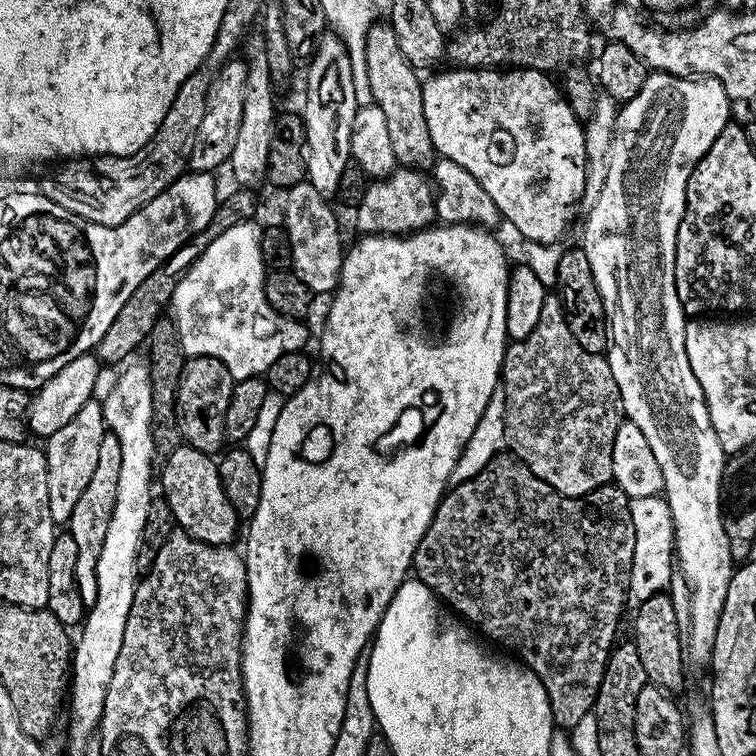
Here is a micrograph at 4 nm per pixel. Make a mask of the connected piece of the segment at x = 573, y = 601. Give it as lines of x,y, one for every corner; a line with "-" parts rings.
501,454
495,456
478,474
474,474
474,478
464,480
445,491
426,534
422,534
422,542
418,542
414,550
411,571
415,579
421,580
434,595
439,596
457,617
463,618
477,629
480,627
490,639
497,640
504,648
509,648
504,650
515,654
531,668
546,690
555,727
571,730
578,726
578,722
582,722
582,718
586,718
588,712
595,709
604,667
608,665
608,656
618,640
616,627
619,626
620,615
624,612
624,596
626,600
633,558
634,518
630,518
630,497
621,488
616,487
615,483
602,485
585,496
564,496
536,477
518,457

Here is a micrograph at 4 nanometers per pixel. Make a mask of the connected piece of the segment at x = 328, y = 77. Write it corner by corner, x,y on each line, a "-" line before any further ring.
336,34
321,36
308,68
308,93
304,96
304,125
308,139
307,183
313,184
326,198
340,187
344,169
349,167
352,147
350,138
354,130
354,114
358,107
354,94
354,74
350,54
344,41

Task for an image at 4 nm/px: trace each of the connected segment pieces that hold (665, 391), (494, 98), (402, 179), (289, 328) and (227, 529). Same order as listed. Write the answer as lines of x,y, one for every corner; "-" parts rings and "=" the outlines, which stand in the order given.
658,71
649,74
642,90
638,90
638,94
634,94
634,98
630,98
630,102
623,105
616,113
616,132
612,135
606,182
600,193
591,201
592,209
589,210
588,217
584,220
584,241
582,241
586,258
590,258
590,270
594,274
598,294
602,294
604,314
608,322
610,343
606,349
606,366
614,374
614,379
618,382
618,389
621,390
625,417
632,420
634,426
638,426
638,430
642,430
642,434
646,434
646,442
650,442
650,450
654,450
654,458
658,458
658,466
662,466
663,495
670,506
670,514
676,530
674,556
678,561
678,572
684,576
690,591
692,591
690,628
686,635
686,656
691,663
693,660
696,664
704,665
707,665
712,658
714,638
718,634
718,618
722,614
722,606
726,602
726,590
730,590
730,578
734,571
734,557
732,543
724,529
722,515
722,485
726,453
718,442
718,434
712,425
710,410
706,406
706,398
702,394
702,386
698,382
698,378
694,378
694,370
690,370
690,358
686,358
686,334
684,333
686,317
676,289
676,239
678,238
678,226
684,217
688,179
692,171
696,169
696,163
706,154
706,150
710,150
710,146
714,146
714,138
718,138
718,134
722,134
722,130
730,123
728,107
730,107
730,101
726,90
716,80
671,76
=
459,66
451,69
453,72
440,72
437,76
432,76
423,81
422,90
422,110
426,110
426,126
430,126
430,138
433,149
443,159
450,162
458,162
462,170
474,174
476,181
494,198
494,206
498,206
501,217
505,221
509,220
522,235
525,241
533,244
547,244
549,246
557,243
556,239
567,230
572,224
572,219
576,216
576,203
585,199
584,187
588,177
588,159
586,158
586,138
584,137
585,125
581,117
574,114
574,110
568,104
567,99
556,84
551,75
546,72
539,72
533,68
509,68
501,70
499,68
462,68
=
397,167
383,178
376,178
365,187
364,197
360,203
355,205
356,212
356,228
360,234
375,234
377,236
403,236
413,232
422,232
425,228
433,227
434,221
437,219
436,202
434,199
434,188
424,177
423,171
415,168
=
246,220
232,226
226,234
219,235
180,278
170,303
170,317
185,357
218,358
218,362
222,362
226,370
230,370
233,381
245,380
251,376
264,376
268,367
278,362
282,354
301,351
305,347
303,344
308,340
307,323
278,314
272,309
270,302
266,302
266,269
260,245
261,231
261,225
=
181,446
163,461
164,469
159,469
158,484
164,487
162,497
173,511
175,527
186,535
207,544
228,546
236,536
238,517
236,508
228,501
222,490
217,461
202,450

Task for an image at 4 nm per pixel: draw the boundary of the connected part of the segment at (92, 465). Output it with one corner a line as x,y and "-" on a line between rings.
93,398
85,402
82,410
62,426
54,435
47,437
42,451
46,458
48,473
46,474
46,490
50,494
50,518
57,526
67,525
74,514
74,505
78,498
90,486
90,477
98,467
98,449
102,447
102,438
106,434
104,426
104,405

